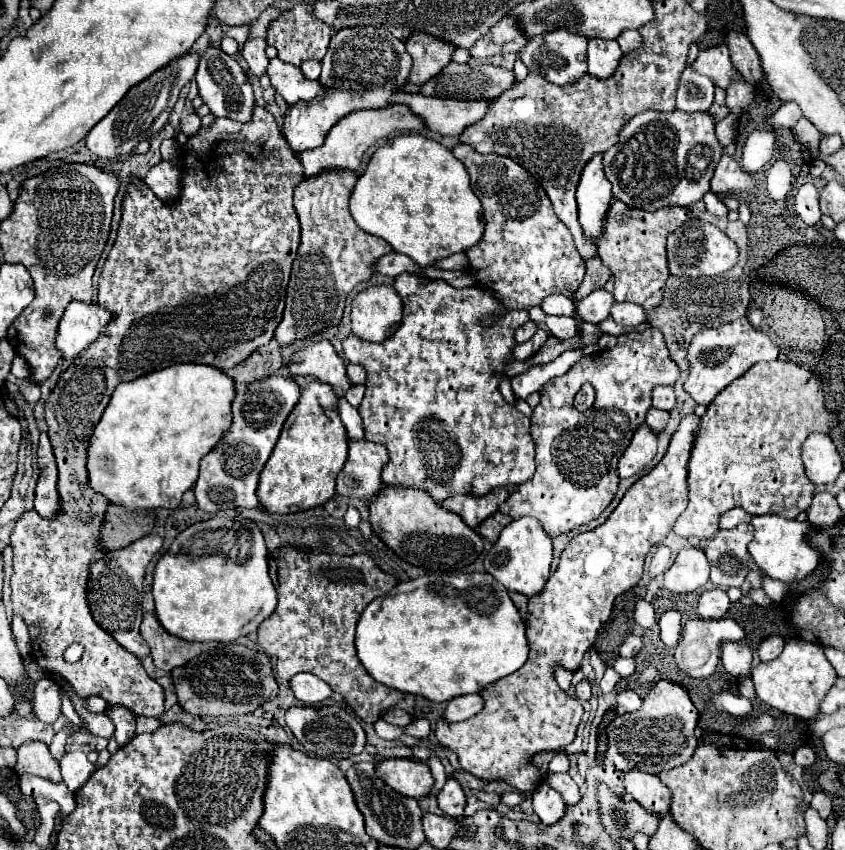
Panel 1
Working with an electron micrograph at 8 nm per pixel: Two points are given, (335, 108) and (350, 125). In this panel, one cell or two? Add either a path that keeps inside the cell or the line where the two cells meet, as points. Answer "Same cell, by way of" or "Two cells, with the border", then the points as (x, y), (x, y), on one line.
Two cells, with the border (317, 147), (321, 147), (324, 144), (330, 129), (336, 123), (339, 123), (342, 117), (346, 117), (346, 115), (360, 109), (385, 107)

